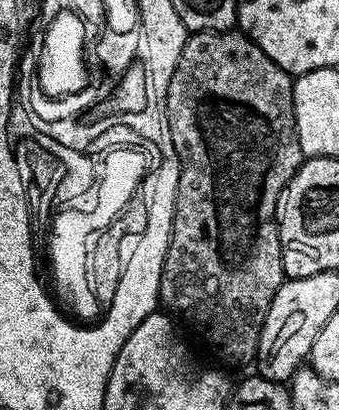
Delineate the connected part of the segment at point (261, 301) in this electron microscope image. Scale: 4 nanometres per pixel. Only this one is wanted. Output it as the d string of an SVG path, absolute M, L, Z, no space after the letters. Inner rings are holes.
M208 30L190 35L181 52L181 60L177 60L177 68L165 88L167 91L167 123L171 133L171 143L179 157L177 166L177 200L175 215L170 224L173 226L167 255L162 262L161 288L159 302L172 315L184 318L191 326L199 329L199 334L227 362L255 362L255 353L261 340L261 328L265 324L265 316L269 312L269 304L273 304L273 296L277 296L280 286L285 281L283 261L281 260L281 240L277 211L281 205L283 190L295 175L305 159L301 152L301 144L295 127L295 109L293 108L293 78L286 74L276 62L269 60L265 52L253 39L242 32L220 32Z

